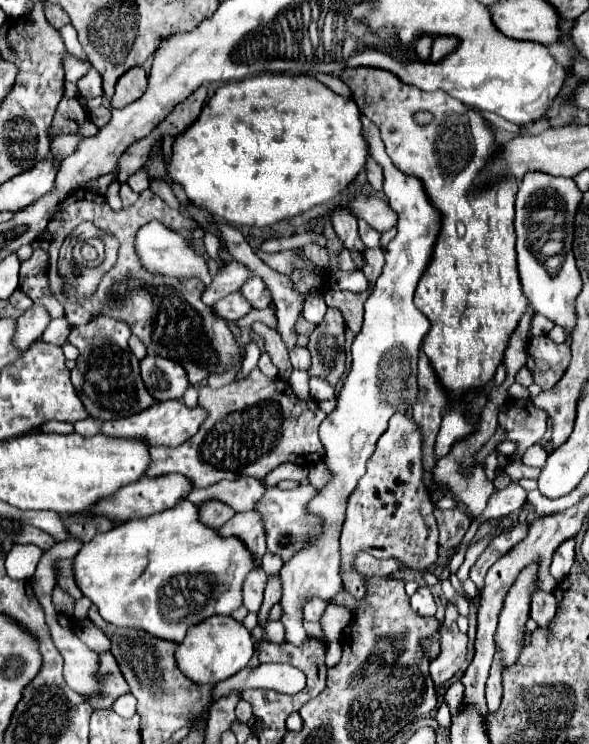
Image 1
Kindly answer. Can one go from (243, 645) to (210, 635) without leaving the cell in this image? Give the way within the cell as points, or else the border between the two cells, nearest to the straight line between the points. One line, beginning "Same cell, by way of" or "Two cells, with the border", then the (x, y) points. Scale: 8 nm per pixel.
Same cell, by way of (240, 635)

